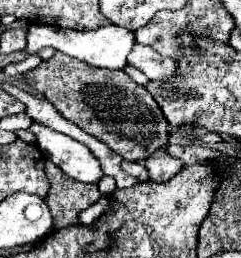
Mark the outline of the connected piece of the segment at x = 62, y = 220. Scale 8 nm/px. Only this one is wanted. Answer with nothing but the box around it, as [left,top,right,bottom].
[46,162,102,230]

